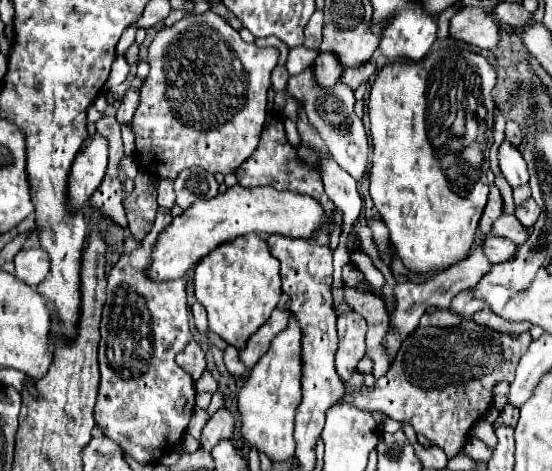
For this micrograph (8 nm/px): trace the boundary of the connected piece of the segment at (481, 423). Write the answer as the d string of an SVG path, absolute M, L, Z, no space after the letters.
M478 420L478 422L474 424L474 428L471 428L470 436L476 436L481 440L486 441L492 451L496 447L495 430L492 428L492 424L488 424L486 420Z

